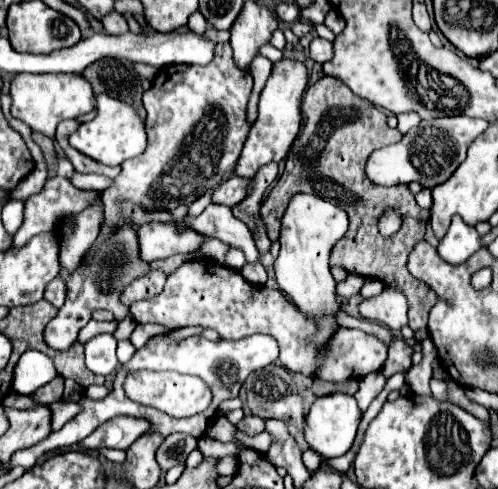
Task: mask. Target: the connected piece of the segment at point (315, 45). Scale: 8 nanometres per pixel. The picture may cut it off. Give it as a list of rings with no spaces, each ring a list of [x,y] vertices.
[[[315,38],[313,42],[311,42],[311,58],[315,60],[315,62],[327,62],[327,60],[331,60],[331,56],[333,56],[333,44],[329,42],[329,40],[323,40],[323,38]]]

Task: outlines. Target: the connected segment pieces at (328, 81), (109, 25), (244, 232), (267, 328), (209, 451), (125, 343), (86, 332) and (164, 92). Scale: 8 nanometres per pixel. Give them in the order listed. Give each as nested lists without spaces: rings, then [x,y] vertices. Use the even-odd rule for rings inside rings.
[[[323,76],[307,88],[301,100],[301,116],[301,130],[289,150],[285,172],[261,206],[261,216],[267,224],[269,238],[277,242],[281,218],[291,196],[305,192],[333,200],[349,214],[349,230],[333,246],[329,264],[339,266],[351,274],[379,278],[387,286],[399,288],[409,300],[409,328],[413,332],[425,330],[427,314],[437,302],[437,294],[427,284],[411,276],[407,270],[407,258],[413,246],[425,238],[429,210],[421,210],[415,204],[415,196],[407,184],[379,186],[367,180],[365,174],[365,164],[371,152],[399,142],[403,134],[397,128],[389,128],[387,116],[379,112],[369,100],[355,96],[341,80],[331,76]],[[387,206],[393,206],[401,212],[403,224],[397,234],[383,238],[377,230],[377,220]]]
[[[113,10],[111,14],[107,14],[107,18],[103,18],[101,24],[103,24],[105,32],[111,34],[111,36],[125,34],[125,32],[129,30],[129,28],[127,28],[127,20],[125,20],[125,16],[119,14],[119,12],[115,12],[115,10]]]
[[[209,204],[197,218],[189,220],[189,226],[201,234],[217,238],[237,250],[241,250],[249,264],[259,262],[261,254],[255,246],[255,238],[247,224],[233,216],[231,208],[221,204]]]
[[[203,258],[203,260],[191,260],[187,264],[181,264],[171,276],[167,278],[165,290],[149,300],[139,300],[129,306],[131,316],[135,318],[137,324],[161,324],[169,330],[175,328],[189,328],[189,326],[201,326],[201,328],[213,328],[219,332],[223,340],[239,340],[251,334],[269,334],[279,342],[281,348],[281,364],[287,370],[293,372],[303,372],[307,376],[315,374],[317,378],[329,380],[329,382],[341,382],[347,378],[363,378],[369,372],[377,372],[385,360],[387,360],[387,344],[381,342],[377,336],[367,334],[363,330],[349,330],[349,328],[339,328],[335,336],[331,338],[327,350],[321,352],[311,352],[311,346],[307,346],[305,338],[315,332],[315,324],[311,320],[305,320],[303,314],[285,298],[281,290],[267,288],[267,286],[255,286],[247,282],[239,272],[221,266],[215,260]]]
[[[201,436],[197,448],[205,458],[221,458],[221,456],[235,456],[235,444],[221,444],[209,436]]]
[[[121,340],[117,346],[117,358],[121,364],[127,364],[135,354],[135,346],[129,340]]]
[[[91,320],[91,322],[79,332],[79,342],[85,344],[87,340],[91,340],[93,336],[99,336],[99,334],[103,334],[103,332],[113,334],[115,328],[117,328],[115,322],[97,322],[97,320]]]
[[[229,42],[217,44],[215,60],[207,66],[175,64],[157,72],[153,86],[143,94],[143,106],[147,110],[147,150],[137,158],[125,160],[113,186],[101,192],[105,220],[83,264],[91,264],[95,252],[119,226],[131,224],[137,228],[121,210],[119,204],[123,200],[139,204],[143,210],[175,210],[179,204],[193,204],[199,196],[225,182],[225,174],[233,170],[253,126],[247,120],[251,90],[253,78],[247,78],[247,74],[235,66]]]

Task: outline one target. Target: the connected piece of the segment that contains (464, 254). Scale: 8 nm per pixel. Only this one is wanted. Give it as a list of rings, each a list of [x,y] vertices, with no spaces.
[[[455,216],[447,234],[443,236],[443,240],[437,246],[439,256],[449,264],[465,262],[479,248],[481,248],[481,236],[477,234],[477,230],[473,226],[465,224],[461,220],[461,216]]]

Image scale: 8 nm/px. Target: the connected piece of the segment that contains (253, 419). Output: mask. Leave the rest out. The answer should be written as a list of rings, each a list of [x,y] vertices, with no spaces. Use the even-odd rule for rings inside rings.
[[[245,416],[245,418],[237,424],[237,428],[239,428],[241,432],[245,432],[247,436],[255,436],[255,434],[261,434],[261,432],[265,430],[263,424],[265,424],[265,420],[259,418],[259,416]]]

